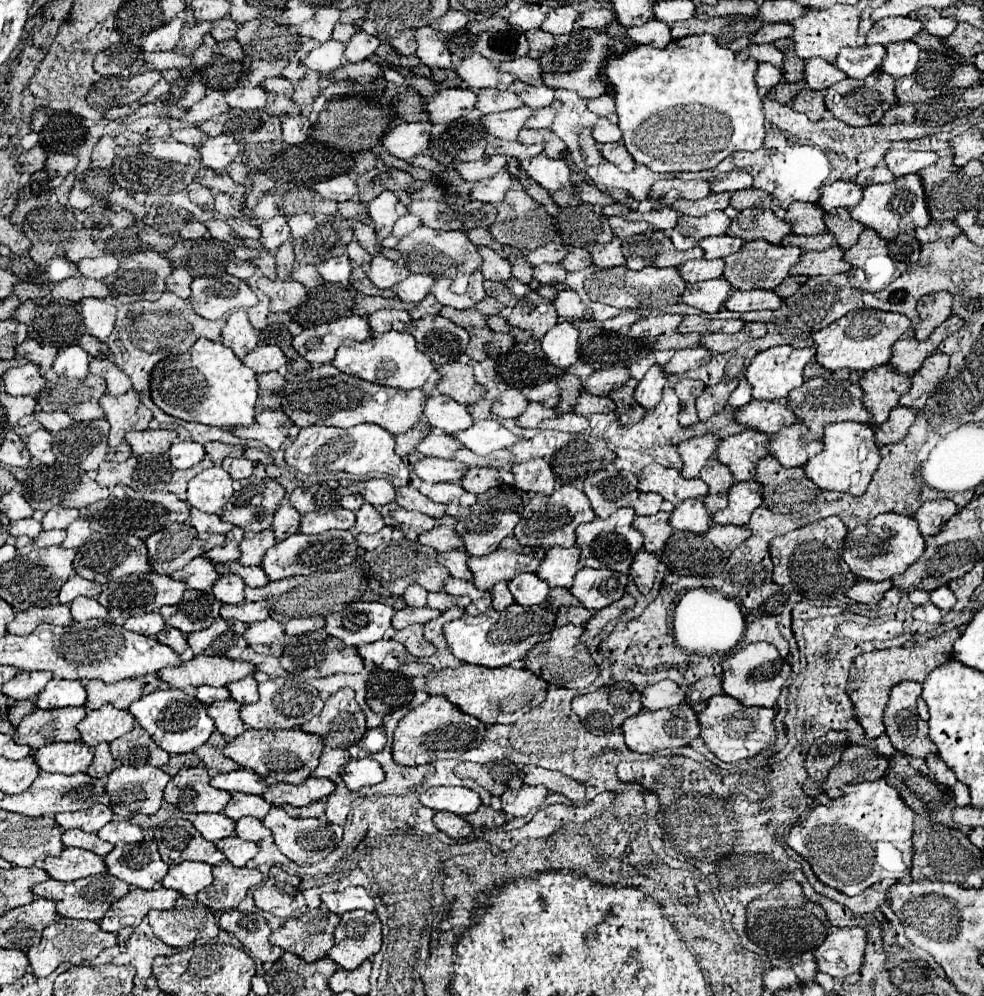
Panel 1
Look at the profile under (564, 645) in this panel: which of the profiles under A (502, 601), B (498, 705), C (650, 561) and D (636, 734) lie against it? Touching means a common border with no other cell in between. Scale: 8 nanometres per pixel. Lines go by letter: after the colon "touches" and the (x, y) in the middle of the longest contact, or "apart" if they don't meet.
A: apart
B: touches (536, 674)
C: apart
D: apart

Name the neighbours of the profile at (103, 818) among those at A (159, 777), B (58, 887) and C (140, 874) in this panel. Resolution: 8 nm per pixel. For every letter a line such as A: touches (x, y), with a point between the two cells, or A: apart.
A: touches (111, 807)
B: apart
C: apart

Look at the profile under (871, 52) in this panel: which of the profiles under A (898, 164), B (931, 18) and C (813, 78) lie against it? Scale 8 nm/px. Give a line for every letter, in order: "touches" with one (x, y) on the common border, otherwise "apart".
A: apart
B: apart
C: touches (843, 72)

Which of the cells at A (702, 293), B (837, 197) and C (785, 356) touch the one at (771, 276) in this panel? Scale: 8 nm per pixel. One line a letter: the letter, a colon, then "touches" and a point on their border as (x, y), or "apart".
A: touches (728, 282)
B: apart
C: apart

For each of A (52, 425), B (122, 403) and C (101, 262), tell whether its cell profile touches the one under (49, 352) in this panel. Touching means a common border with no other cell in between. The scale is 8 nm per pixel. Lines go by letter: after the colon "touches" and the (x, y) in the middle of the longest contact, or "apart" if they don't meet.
A: apart
B: apart
C: apart

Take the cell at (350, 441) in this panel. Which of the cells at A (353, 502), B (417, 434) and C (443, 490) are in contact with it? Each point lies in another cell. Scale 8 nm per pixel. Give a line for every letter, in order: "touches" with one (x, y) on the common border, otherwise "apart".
A: apart
B: touches (394, 447)
C: apart

